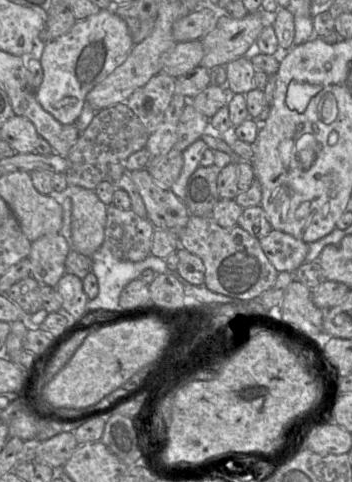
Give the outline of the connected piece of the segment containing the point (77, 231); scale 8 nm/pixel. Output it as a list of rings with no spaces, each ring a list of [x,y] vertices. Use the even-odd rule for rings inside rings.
[[[70,185],[65,196],[72,201],[72,239],[74,250],[91,257],[104,242],[107,205],[94,190]]]

